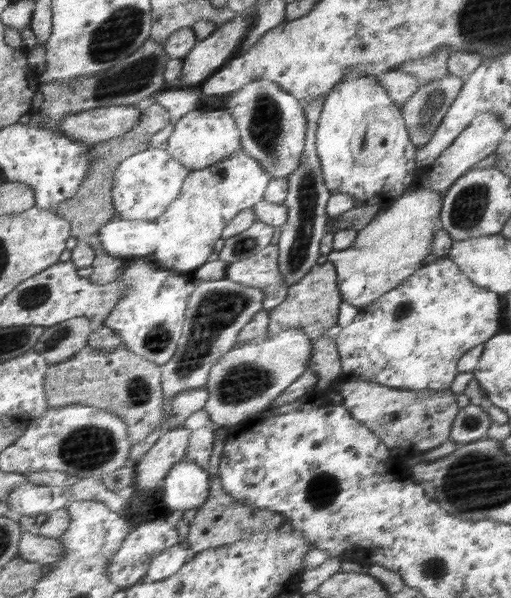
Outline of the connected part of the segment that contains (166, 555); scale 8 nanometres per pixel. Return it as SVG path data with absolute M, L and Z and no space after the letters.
M177 543L177 545L165 549L165 552L153 559L144 580L157 582L168 578L188 561L189 556L189 550L185 543Z

